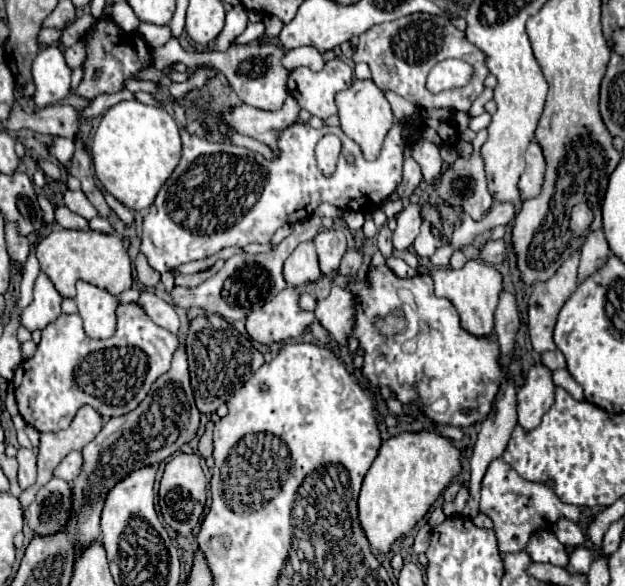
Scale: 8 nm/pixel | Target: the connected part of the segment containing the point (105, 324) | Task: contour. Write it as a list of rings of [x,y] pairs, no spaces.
[[[77,282],[75,296],[79,316],[83,318],[83,328],[89,338],[105,340],[115,330],[115,308],[117,300],[107,290],[101,290],[89,282]]]

